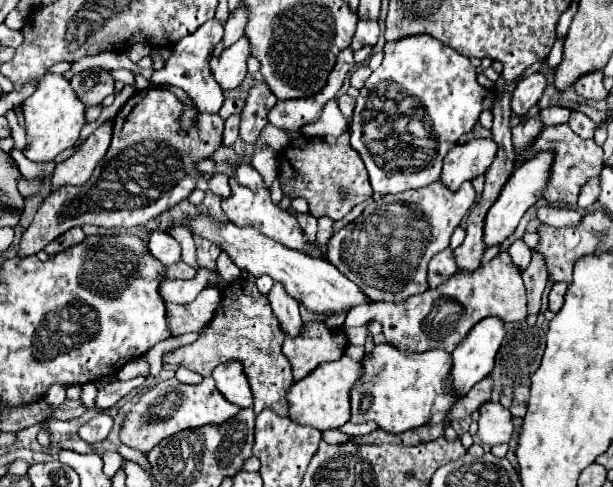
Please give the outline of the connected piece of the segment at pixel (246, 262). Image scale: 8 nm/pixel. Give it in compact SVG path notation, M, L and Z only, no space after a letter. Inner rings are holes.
M212 215L188 217L182 221L182 225L190 227L190 231L196 237L208 239L216 247L220 247L220 251L224 251L238 269L248 271L254 277L270 275L274 281L286 285L286 291L314 313L332 315L338 311L348 311L354 305L368 303L368 297L350 279L346 279L330 261L304 255L302 251L290 251L288 247L282 247L282 243L266 239L266 235L260 235L260 231L254 231L254 227L238 227L230 221L222 223Z

